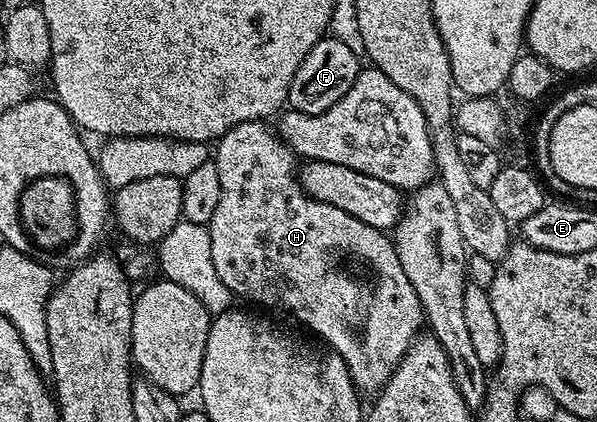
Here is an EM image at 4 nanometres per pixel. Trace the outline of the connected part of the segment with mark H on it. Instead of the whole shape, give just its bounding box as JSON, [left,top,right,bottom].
[209,119,424,396]

